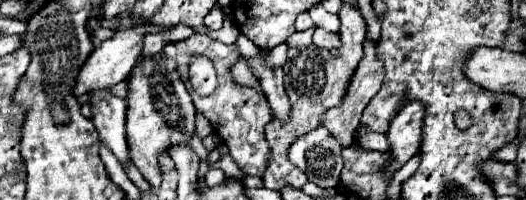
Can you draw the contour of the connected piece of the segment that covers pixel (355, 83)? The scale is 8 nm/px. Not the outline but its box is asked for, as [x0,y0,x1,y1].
[320,41,384,147]

